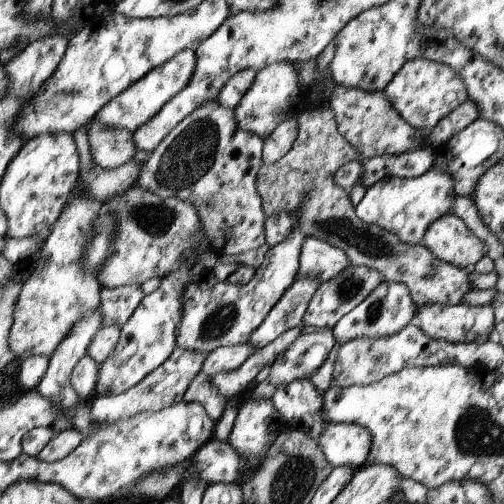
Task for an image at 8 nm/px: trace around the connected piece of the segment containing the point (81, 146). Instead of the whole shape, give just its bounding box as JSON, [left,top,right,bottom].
[72,125,144,203]

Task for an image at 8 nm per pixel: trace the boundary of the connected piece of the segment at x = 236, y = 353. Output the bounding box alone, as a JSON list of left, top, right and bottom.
[203,343,257,378]

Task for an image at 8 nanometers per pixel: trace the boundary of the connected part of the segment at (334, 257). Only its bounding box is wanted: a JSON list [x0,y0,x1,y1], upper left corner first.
[298,236,349,286]

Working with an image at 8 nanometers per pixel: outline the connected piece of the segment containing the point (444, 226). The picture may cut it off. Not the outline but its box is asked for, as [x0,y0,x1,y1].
[422,213,486,270]

